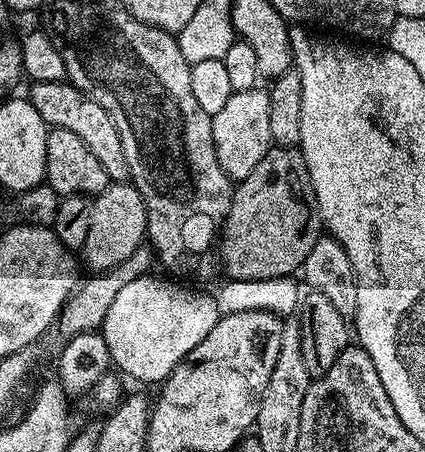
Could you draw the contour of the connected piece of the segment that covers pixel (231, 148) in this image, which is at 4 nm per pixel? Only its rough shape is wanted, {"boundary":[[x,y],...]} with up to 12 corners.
{"boundary":[[269,91],[232,93],[212,117],[219,164],[244,180],[272,146]]}

